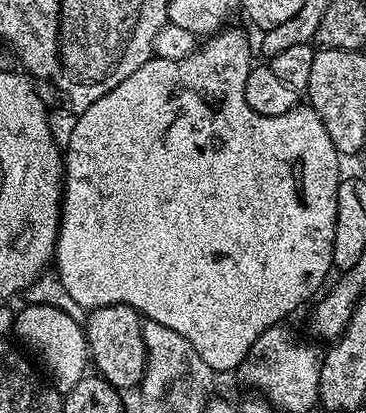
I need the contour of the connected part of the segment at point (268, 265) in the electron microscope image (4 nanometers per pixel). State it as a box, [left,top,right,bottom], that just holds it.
[53,27,341,374]

